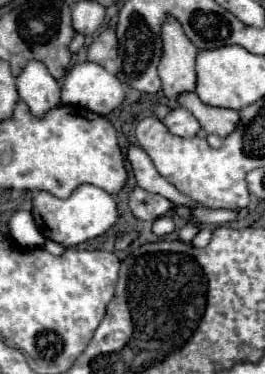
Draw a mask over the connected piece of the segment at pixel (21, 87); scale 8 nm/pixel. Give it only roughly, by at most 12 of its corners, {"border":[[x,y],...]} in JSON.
{"border":[[33,60],[17,76],[33,116],[59,106],[59,84]]}

